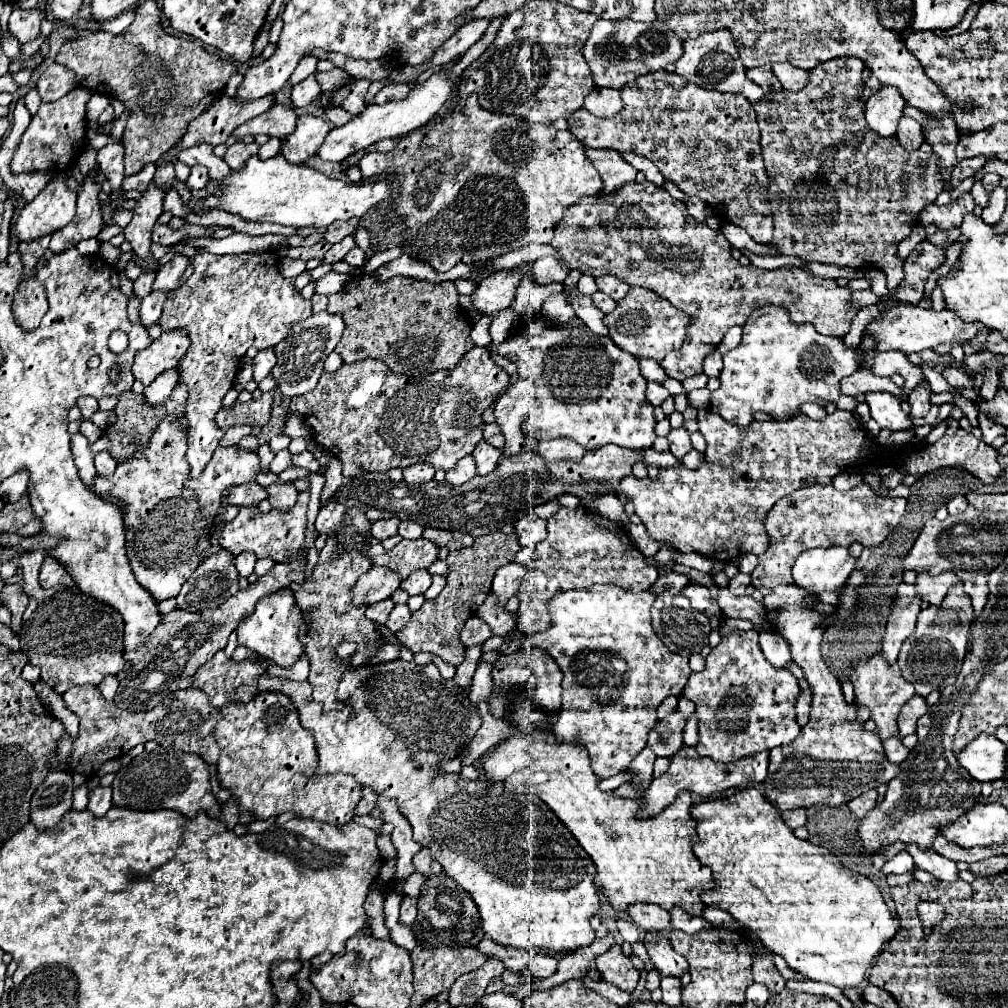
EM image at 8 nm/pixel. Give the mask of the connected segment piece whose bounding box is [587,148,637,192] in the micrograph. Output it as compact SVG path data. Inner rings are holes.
M587 150L587 158L597 168L601 180L603 180L603 192L611 192L621 188L627 182L635 182L637 170L627 164L619 152L615 150Z

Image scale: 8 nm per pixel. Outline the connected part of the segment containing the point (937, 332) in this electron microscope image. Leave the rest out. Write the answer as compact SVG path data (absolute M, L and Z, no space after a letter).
M895 304L891 308L885 308L881 318L877 322L871 322L867 328L867 332L875 334L877 338L877 350L899 350L903 354L911 354L911 352L921 352L925 348L935 348L939 344L949 344L949 342L969 342L971 338L979 336L981 332L985 332L987 328L981 326L981 322L963 322L959 318L959 314L955 314L953 310L927 310L921 306L911 306L911 304Z

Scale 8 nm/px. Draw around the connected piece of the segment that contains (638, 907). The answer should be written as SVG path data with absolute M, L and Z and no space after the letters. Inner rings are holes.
M633 904L627 910L629 918L643 928L645 932L663 932L671 930L671 914L659 906L653 904Z

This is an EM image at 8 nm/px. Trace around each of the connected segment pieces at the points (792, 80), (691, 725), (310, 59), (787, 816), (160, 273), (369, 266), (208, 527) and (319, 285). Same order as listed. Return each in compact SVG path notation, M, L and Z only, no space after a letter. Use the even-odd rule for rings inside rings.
M789 62L773 64L773 72L779 78L781 86L787 88L787 90L801 90L807 84L807 72L791 66Z
M693 712L691 718L687 720L687 726L685 726L685 744L687 746L695 746L697 744L697 712Z
M305 56L305 58L299 62L299 66L295 68L295 72L291 74L289 84L295 86L295 84L299 84L299 80L305 80L309 74L313 74L313 72L315 72L315 64L317 64L317 58L315 58L315 56Z
M799 808L799 810L785 810L785 812L781 812L781 816L783 816L783 822L789 828L793 828L793 830L805 824L805 810L803 808Z
M177 254L171 262L163 264L159 270L157 270L157 278L153 282L153 290L163 290L163 292L169 292L169 290L175 290L181 282L181 276L185 272L189 264L189 258L183 256L183 254Z
M397 246L397 248L391 248L391 250L378 253L375 256L371 257L363 267L363 272L366 274L374 273L377 268L382 266L385 263L399 258L403 254L403 246Z
M169 414L159 422L155 434L141 452L117 462L113 474L95 476L91 490L97 496L109 494L121 504L127 560L137 582L157 600L175 598L189 574L203 562L201 554L211 546L215 518L219 516L231 486L247 484L261 472L255 450L219 446L199 478L189 476L185 460L187 434L183 422Z
M329 272L325 276L321 276L319 280L313 280L315 284L315 292L319 294L333 294L339 292L339 288L343 288L343 284L349 280L349 276L338 272Z

